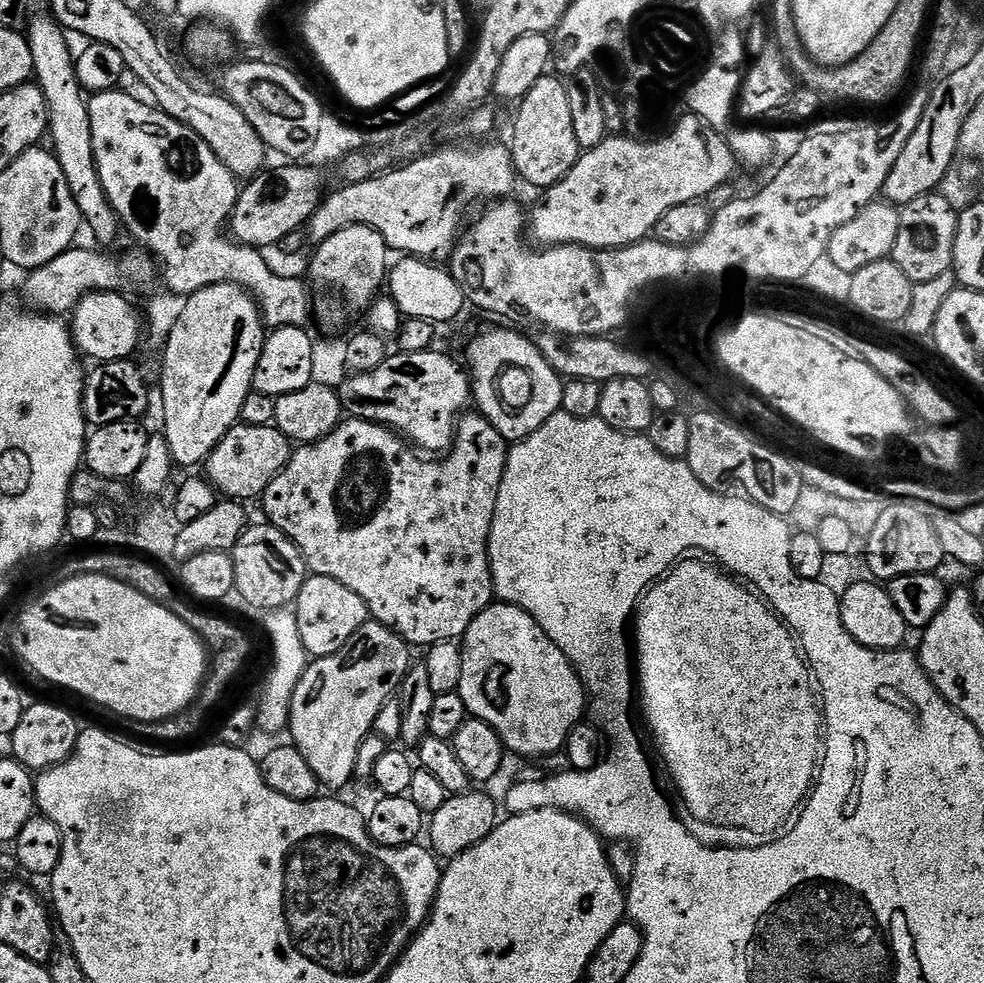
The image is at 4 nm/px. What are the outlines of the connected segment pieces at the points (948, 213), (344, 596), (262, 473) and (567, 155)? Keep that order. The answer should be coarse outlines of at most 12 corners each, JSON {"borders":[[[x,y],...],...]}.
{"borders":[[[939,194],[899,209],[891,259],[913,284],[952,271],[958,212]],[[334,578],[305,580],[294,611],[312,658],[342,650],[370,618]],[[238,422],[208,455],[206,480],[249,502],[288,464],[274,426]],[[545,74],[519,101],[517,177],[553,188],[582,149],[565,81]]]}

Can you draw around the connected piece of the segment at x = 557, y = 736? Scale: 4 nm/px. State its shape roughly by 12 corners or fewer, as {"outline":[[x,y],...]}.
{"outline":[[513,604],[460,644],[458,689],[516,756],[565,747],[584,683]]}

